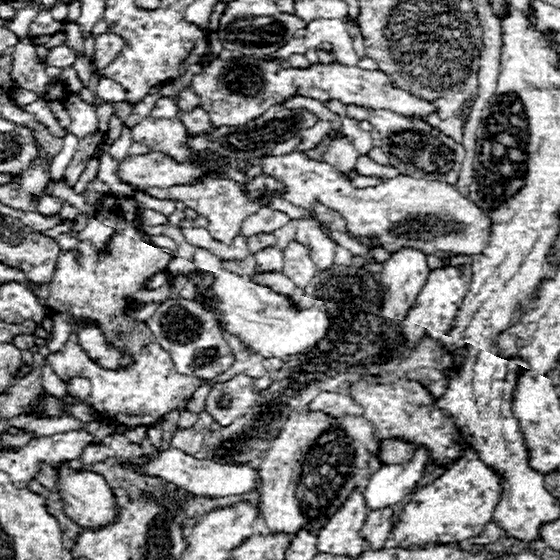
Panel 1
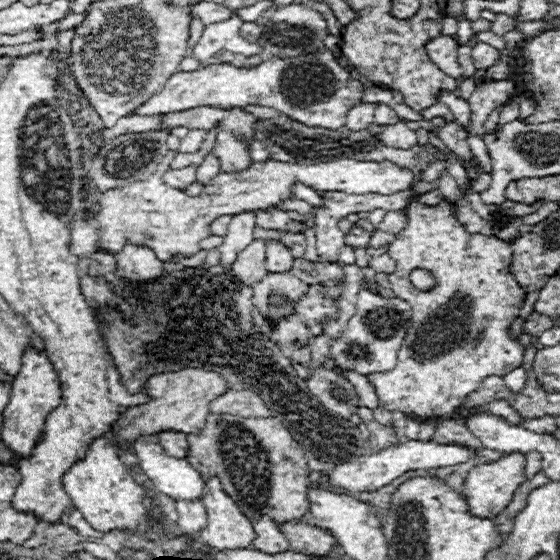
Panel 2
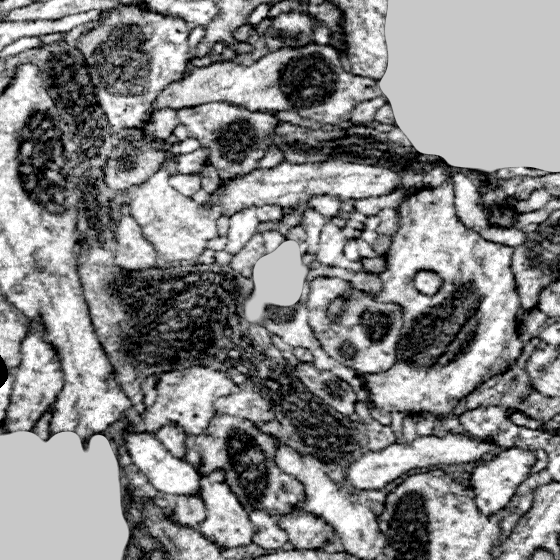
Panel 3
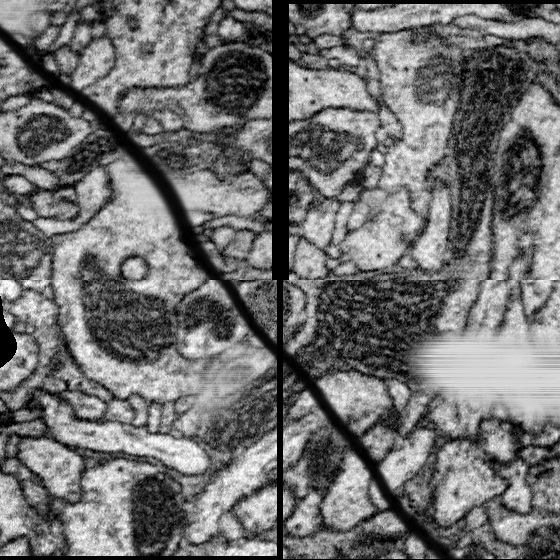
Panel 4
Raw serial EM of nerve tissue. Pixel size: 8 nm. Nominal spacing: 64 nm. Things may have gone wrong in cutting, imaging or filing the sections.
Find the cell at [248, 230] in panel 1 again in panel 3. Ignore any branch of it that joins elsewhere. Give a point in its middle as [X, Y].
[272, 214]

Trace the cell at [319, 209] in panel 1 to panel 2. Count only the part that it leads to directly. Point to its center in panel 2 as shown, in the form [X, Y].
[217, 228]

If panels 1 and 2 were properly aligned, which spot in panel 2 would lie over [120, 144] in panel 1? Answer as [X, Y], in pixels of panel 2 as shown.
[429, 149]

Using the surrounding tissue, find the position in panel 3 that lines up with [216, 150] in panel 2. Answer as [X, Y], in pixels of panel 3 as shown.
[216, 150]

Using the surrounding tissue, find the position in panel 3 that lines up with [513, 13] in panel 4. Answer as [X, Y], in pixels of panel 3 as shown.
[51, 7]

